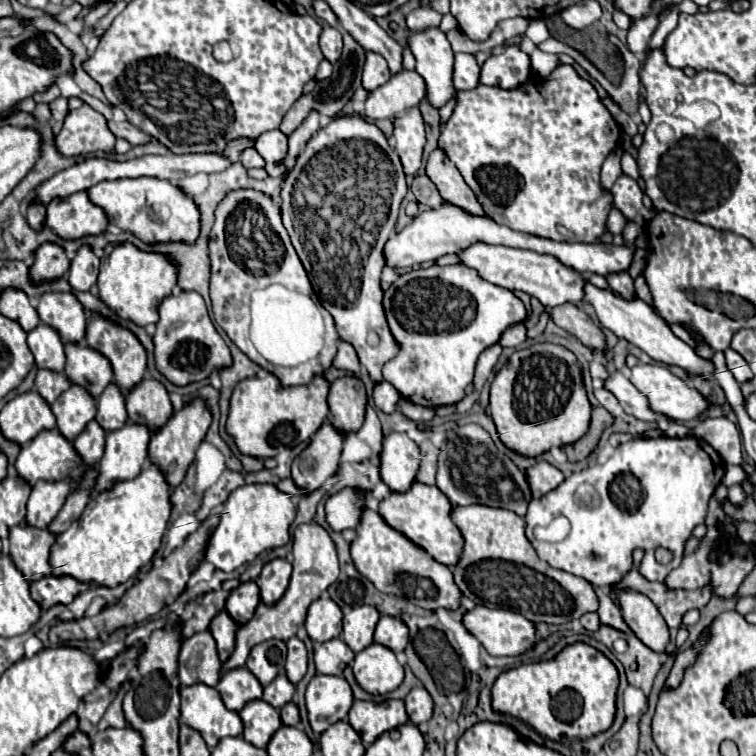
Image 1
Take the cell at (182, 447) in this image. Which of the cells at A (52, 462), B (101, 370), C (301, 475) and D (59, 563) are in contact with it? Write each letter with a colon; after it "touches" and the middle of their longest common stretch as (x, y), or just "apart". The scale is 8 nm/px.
A: apart
B: apart
C: apart
D: touches (162, 473)

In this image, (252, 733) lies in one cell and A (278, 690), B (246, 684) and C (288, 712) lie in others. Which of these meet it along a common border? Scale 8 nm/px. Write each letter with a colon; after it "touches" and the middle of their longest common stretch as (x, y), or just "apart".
A: touches (269, 703)
B: touches (249, 702)
C: touches (280, 716)

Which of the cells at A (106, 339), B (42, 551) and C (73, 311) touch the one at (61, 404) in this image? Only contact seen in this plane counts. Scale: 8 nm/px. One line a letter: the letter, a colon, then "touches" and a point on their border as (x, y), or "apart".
A: apart
B: apart
C: apart

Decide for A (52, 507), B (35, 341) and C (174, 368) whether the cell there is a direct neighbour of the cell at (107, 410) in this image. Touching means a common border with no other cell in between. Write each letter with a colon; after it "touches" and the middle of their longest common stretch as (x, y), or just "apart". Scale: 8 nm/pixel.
A: apart
B: apart
C: apart

